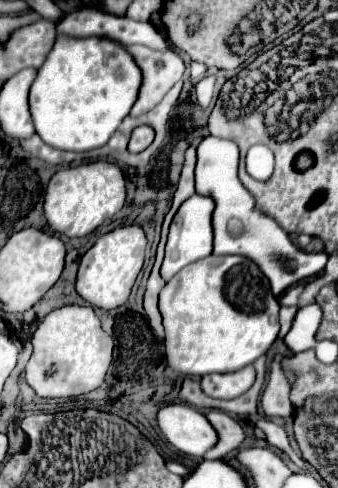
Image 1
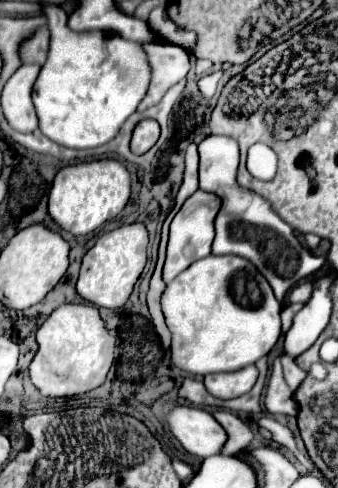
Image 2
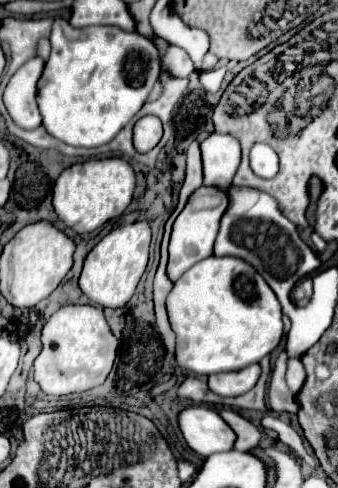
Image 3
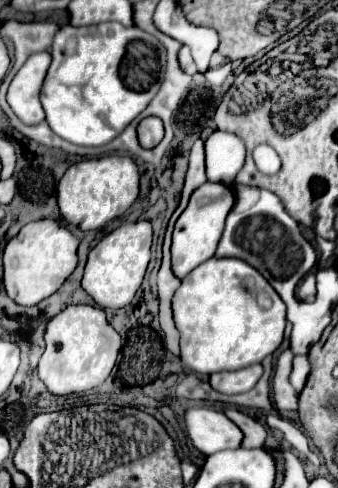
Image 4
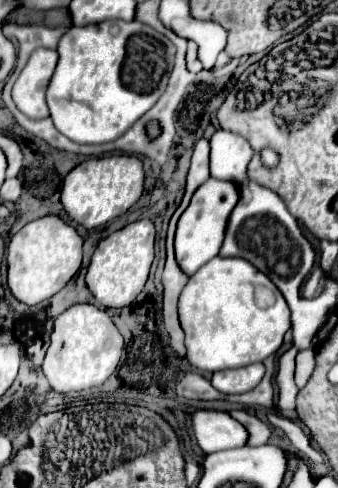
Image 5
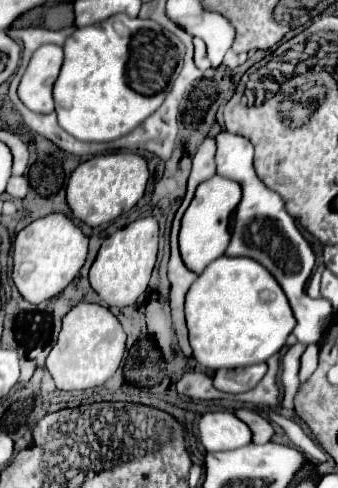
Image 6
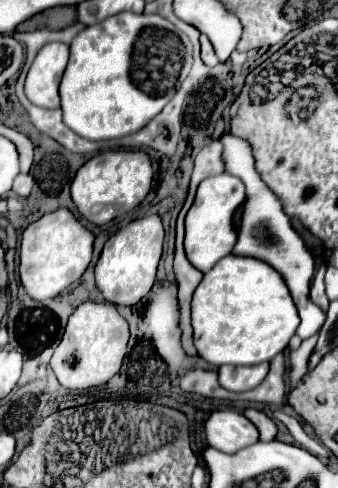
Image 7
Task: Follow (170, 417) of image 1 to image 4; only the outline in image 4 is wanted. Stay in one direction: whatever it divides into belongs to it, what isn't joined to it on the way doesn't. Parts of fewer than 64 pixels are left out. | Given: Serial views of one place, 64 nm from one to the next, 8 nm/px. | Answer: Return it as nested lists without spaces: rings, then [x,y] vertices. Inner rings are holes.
[[[190,408],[184,414],[184,422],[188,438],[204,456],[238,448],[242,442],[242,432],[224,416],[224,412],[212,408]]]

